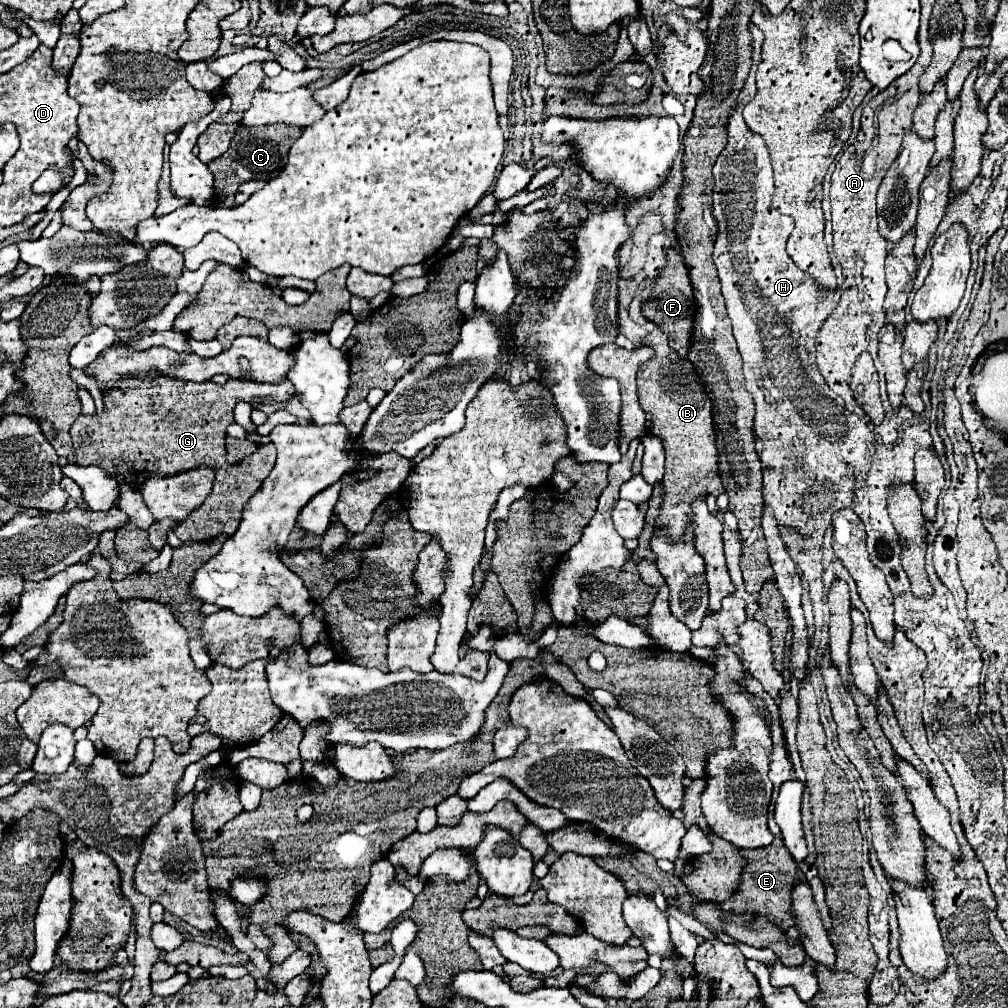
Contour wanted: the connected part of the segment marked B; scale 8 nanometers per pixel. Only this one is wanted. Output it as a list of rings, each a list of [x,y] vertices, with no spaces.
[[[656,328],[642,338],[636,348],[650,346],[654,356],[638,370],[638,402],[646,412],[646,432],[662,440],[666,450],[666,476],[662,480],[662,504],[656,518],[656,528],[666,526],[674,540],[680,540],[688,526],[684,506],[690,506],[700,496],[720,494],[718,448],[712,426],[712,402],[708,392],[698,382],[698,374],[688,358],[678,356],[668,346],[668,336]]]

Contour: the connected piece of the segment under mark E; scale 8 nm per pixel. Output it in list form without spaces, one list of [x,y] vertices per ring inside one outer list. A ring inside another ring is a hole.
[[[774,836],[774,842],[770,846],[756,848],[756,850],[740,850],[740,854],[748,860],[748,864],[744,866],[744,870],[740,874],[740,886],[738,886],[736,894],[732,894],[724,902],[720,902],[718,904],[720,910],[736,912],[736,914],[748,912],[748,914],[756,914],[756,916],[766,916],[770,922],[778,924],[780,930],[788,932],[788,928],[794,924],[792,914],[790,914],[790,908],[792,908],[790,892],[792,892],[794,882],[800,878],[800,872],[794,866],[794,860],[782,842],[782,836]]]

